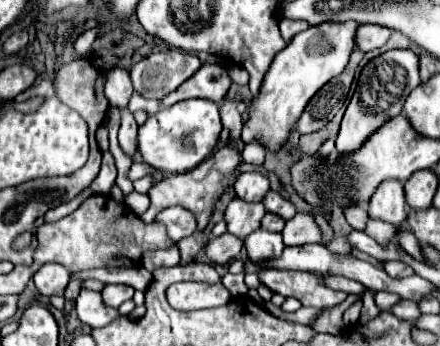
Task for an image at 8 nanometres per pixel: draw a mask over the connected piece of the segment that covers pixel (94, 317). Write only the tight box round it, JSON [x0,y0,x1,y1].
[75,289,119,327]

